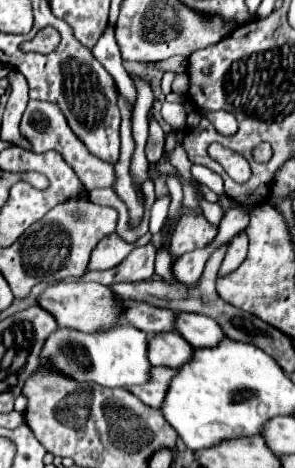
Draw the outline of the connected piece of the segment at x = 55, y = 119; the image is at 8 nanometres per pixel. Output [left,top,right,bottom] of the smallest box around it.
[19,101,117,191]

